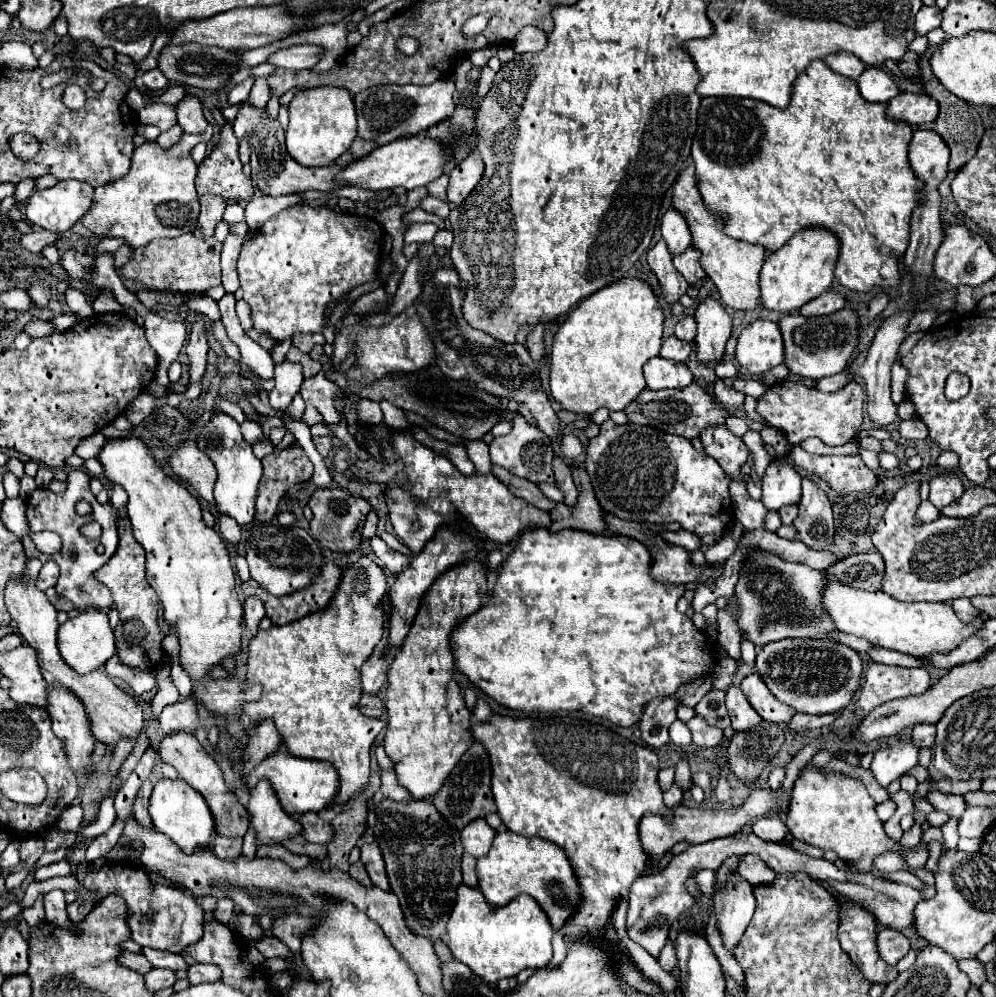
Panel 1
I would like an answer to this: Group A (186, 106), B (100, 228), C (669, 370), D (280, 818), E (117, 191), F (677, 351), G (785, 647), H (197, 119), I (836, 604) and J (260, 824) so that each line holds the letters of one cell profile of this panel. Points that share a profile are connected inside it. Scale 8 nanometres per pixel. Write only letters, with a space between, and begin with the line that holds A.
A H
B E
C
D J
F
G
I

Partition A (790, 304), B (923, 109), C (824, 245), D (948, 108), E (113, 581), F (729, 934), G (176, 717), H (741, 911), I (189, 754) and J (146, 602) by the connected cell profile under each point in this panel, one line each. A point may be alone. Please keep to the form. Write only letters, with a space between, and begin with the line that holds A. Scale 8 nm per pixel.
A C
B
D
E J
F H
G
I

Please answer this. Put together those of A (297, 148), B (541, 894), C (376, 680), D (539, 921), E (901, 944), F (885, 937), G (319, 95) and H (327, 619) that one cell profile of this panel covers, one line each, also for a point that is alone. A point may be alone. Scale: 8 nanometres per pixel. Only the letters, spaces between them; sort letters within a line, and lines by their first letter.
A G
B
C
D
E F
H

